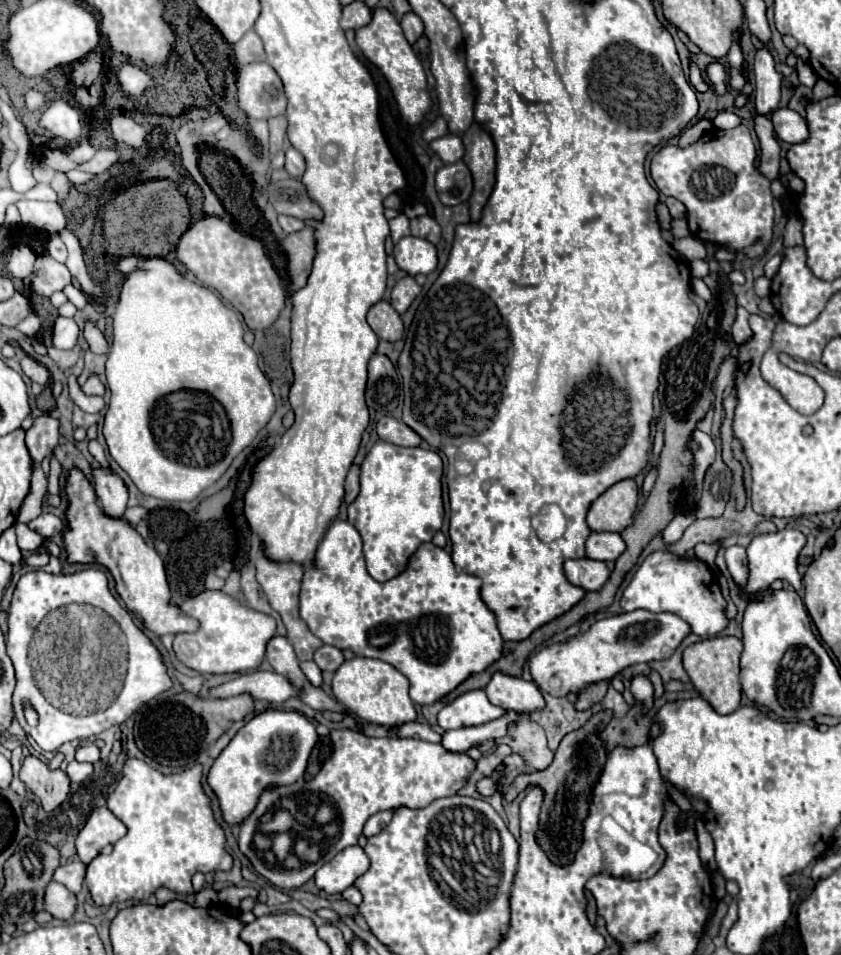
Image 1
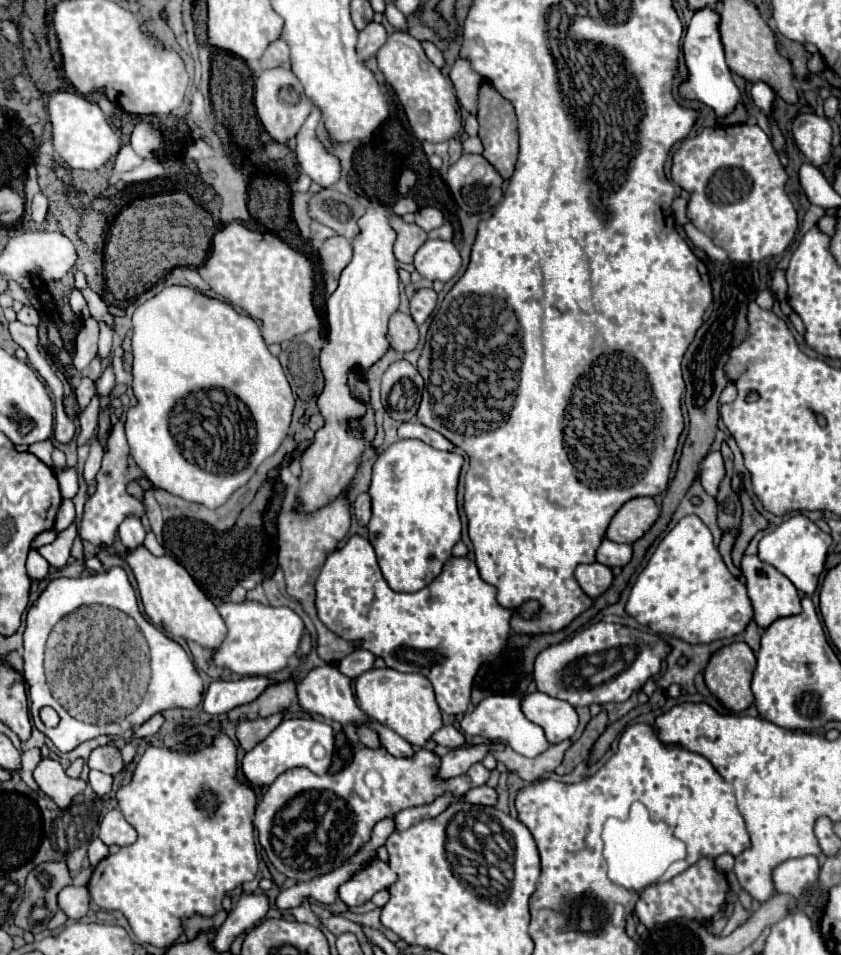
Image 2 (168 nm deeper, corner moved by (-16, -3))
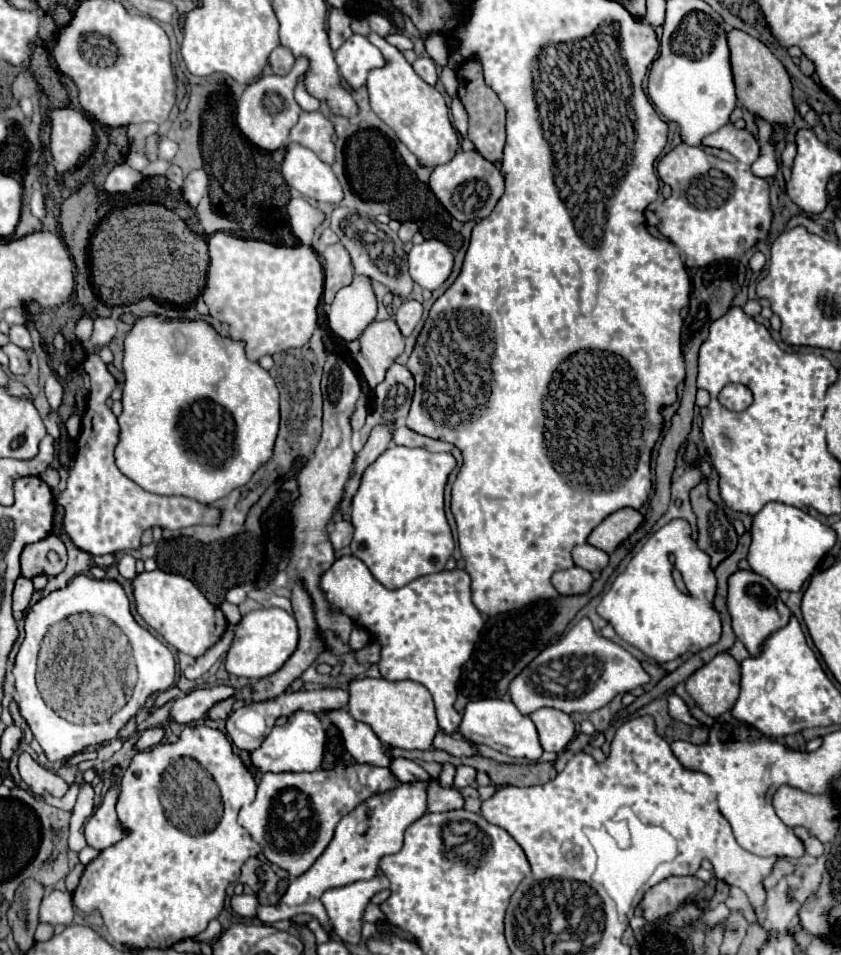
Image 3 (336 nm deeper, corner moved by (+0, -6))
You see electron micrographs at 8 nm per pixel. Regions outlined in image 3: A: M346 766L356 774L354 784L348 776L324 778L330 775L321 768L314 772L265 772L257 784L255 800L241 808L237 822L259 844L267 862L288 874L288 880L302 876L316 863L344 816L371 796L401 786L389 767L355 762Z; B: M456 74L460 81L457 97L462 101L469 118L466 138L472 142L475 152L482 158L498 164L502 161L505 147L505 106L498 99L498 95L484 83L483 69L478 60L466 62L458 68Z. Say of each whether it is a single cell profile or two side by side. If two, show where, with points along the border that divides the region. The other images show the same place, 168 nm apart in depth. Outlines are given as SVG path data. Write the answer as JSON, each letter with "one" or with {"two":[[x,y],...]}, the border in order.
{"A":"one","B":"one"}

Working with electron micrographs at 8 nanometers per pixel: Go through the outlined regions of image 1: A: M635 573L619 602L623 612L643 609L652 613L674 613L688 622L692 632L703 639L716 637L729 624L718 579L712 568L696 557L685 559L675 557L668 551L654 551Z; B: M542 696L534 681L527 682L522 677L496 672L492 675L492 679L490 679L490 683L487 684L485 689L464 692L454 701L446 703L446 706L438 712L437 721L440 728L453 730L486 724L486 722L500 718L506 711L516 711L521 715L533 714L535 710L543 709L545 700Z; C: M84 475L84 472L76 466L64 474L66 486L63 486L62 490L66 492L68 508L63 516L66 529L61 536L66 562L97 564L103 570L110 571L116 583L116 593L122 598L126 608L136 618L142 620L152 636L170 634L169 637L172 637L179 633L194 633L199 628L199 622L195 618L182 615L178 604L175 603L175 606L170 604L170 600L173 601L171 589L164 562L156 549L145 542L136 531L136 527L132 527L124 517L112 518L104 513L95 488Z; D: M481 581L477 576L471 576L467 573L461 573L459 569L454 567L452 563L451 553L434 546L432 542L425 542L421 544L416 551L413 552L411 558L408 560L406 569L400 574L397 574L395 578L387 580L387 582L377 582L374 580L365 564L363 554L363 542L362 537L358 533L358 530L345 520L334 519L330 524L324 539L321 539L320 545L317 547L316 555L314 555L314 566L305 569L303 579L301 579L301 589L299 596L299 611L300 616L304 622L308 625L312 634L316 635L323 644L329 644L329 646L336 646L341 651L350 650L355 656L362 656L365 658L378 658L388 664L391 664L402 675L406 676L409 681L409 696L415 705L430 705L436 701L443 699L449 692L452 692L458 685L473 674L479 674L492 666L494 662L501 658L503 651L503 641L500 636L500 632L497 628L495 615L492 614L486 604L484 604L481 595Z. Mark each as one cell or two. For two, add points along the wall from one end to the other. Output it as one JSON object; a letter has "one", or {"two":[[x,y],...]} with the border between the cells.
{"A":"one","B":{"two":[[485,689],[487,699],[506,710]]},"C":"one","D":"one"}

